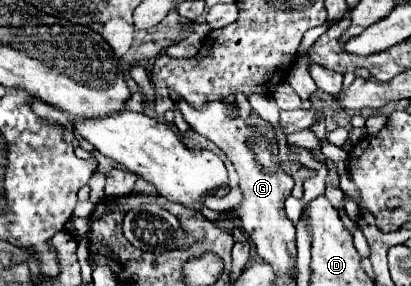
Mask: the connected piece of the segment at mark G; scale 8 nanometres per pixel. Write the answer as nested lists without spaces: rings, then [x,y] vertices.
[[[178,98],[176,108],[182,112],[184,120],[196,134],[214,142],[234,164],[240,178],[238,188],[242,192],[242,202],[238,208],[234,208],[234,212],[240,228],[254,242],[258,256],[266,262],[272,262],[276,270],[288,270],[296,258],[296,230],[294,224],[286,218],[284,200],[290,196],[294,180],[282,170],[280,160],[272,160],[272,152],[278,152],[276,128],[258,112],[252,112],[248,118],[240,118],[236,102],[212,100],[206,102],[204,108],[194,108],[186,100]]]

